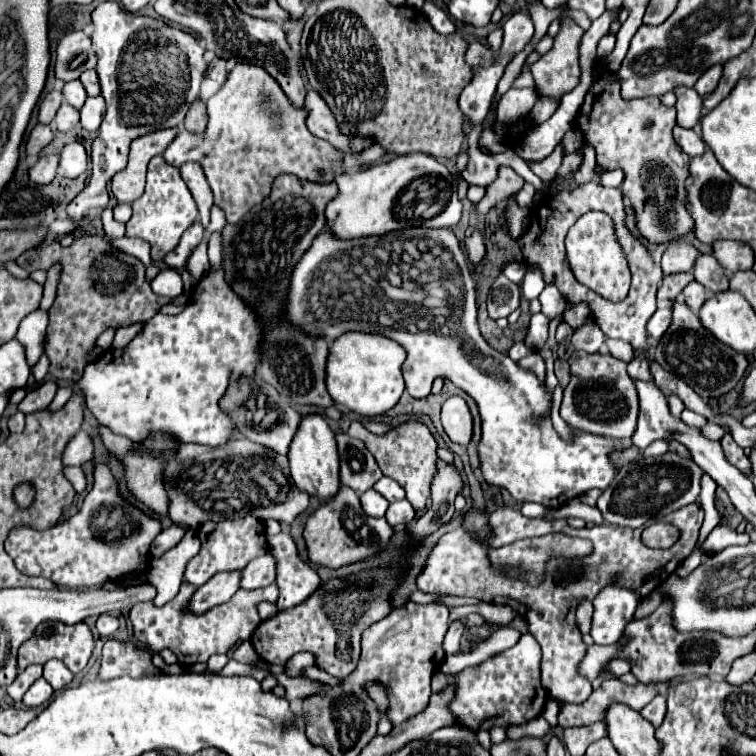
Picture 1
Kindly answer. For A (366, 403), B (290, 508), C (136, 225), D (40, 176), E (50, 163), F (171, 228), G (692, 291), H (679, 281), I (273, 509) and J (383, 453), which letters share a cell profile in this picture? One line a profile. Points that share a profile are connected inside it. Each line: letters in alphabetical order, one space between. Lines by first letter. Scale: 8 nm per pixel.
A
B I
C F
D E
G
H
J

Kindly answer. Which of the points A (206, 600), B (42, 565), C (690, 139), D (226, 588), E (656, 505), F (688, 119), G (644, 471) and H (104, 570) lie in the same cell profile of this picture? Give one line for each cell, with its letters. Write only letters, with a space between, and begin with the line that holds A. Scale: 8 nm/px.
A D
B H
C
E G
F

